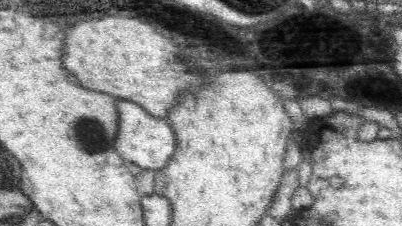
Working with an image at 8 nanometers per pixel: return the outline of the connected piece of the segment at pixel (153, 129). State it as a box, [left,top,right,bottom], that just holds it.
[114,97,176,170]

